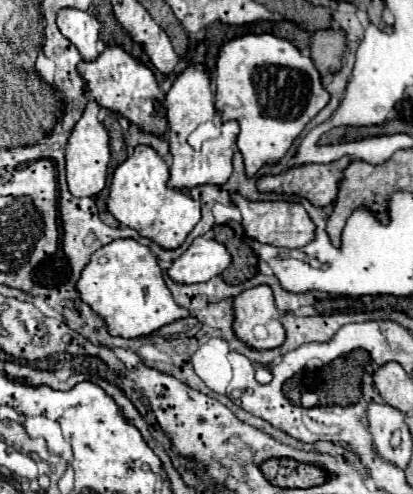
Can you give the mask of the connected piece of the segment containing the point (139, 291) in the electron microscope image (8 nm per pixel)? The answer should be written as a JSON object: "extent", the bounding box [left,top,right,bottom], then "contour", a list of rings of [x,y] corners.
{"extent":[76,239,188,337],"contour":[[[118,239],[98,249],[98,253],[90,257],[90,263],[82,271],[76,289],[82,303],[90,305],[92,311],[106,321],[112,337],[144,337],[168,323],[188,317],[186,309],[174,303],[172,293],[164,285],[156,257],[146,245],[140,245],[134,239]]]}

